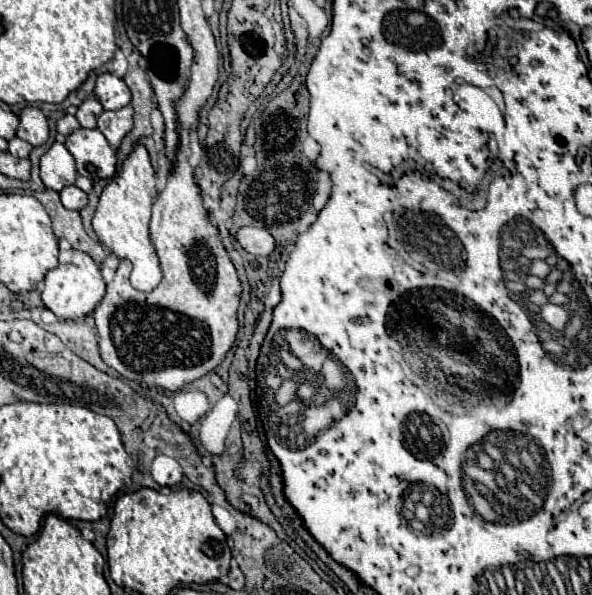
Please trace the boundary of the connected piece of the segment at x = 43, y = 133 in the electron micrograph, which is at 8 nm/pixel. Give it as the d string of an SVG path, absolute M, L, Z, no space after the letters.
M24 108L20 112L20 126L18 126L16 136L30 142L32 146L46 144L50 136L50 128L48 128L48 118L42 114L42 110Z

